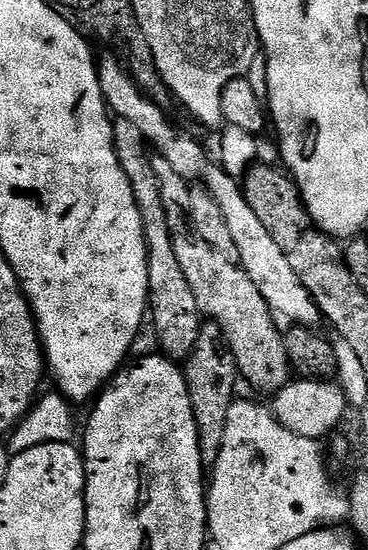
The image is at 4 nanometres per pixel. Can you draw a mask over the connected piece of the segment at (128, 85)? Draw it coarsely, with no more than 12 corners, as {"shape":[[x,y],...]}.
{"shape":[[121,58],[98,63],[117,118],[228,221],[239,264],[275,316],[311,329],[314,299],[239,180],[170,124]]}

